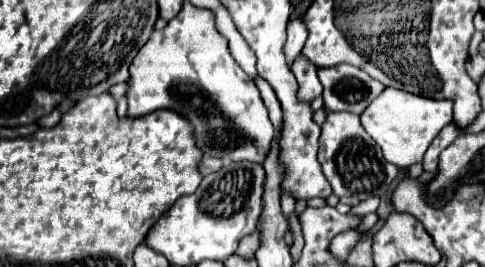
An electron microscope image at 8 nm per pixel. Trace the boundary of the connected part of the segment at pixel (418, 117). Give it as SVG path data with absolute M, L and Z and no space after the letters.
M385 89L361 115L363 129L381 147L385 159L397 165L399 169L407 169L413 163L421 163L431 141L451 121L453 121L451 101L435 101L399 89Z

